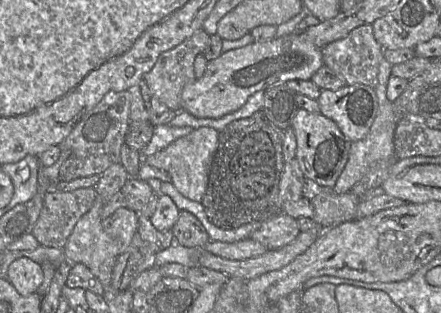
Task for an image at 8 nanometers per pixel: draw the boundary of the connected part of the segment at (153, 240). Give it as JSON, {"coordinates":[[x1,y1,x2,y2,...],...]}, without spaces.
{"coordinates":[[154,193,149,203,138,214,138,233,156,253,176,243,171,230,159,231,152,224,152,216,156,210,158,199,159,195]]}

